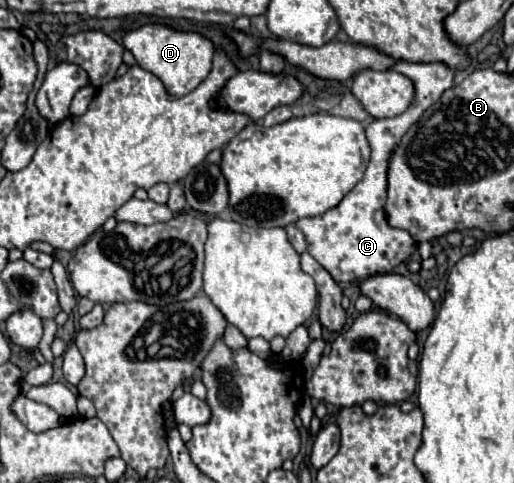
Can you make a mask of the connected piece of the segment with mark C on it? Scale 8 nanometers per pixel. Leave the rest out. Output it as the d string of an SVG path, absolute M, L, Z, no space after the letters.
M398 61L394 71L410 77L416 87L416 99L408 107L406 113L392 119L378 119L366 127L366 135L372 147L372 159L368 169L356 187L344 195L344 199L330 211L312 219L298 219L296 227L304 233L308 241L308 253L338 281L338 283L358 283L366 277L378 273L390 273L400 263L406 263L414 251L416 241L404 229L394 229L386 223L384 203L386 203L386 171L388 161L394 151L394 145L402 139L402 135L410 129L412 123L420 119L420 115L436 101L440 95L454 85L454 69L446 63L408 63Z

